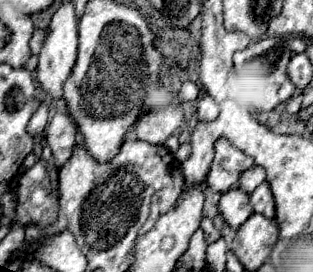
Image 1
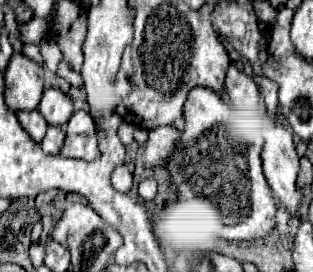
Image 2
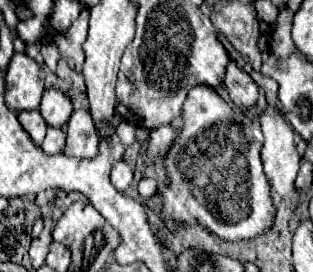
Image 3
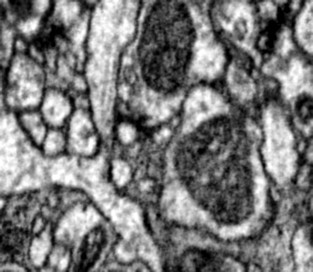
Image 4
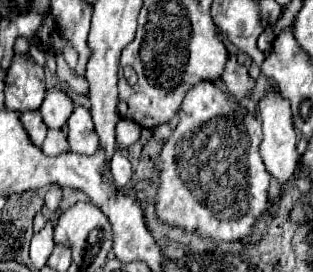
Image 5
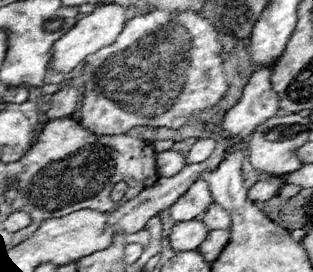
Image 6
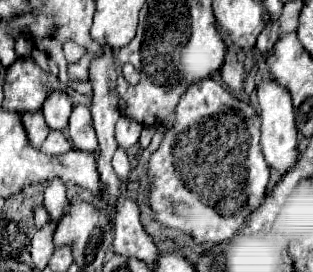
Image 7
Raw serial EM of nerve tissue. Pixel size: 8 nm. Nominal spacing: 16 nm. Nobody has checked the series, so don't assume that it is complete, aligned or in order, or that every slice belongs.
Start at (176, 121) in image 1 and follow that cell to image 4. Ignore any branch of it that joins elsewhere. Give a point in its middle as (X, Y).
(163, 134)

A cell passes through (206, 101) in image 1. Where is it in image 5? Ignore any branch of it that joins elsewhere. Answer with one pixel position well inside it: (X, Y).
(122, 169)

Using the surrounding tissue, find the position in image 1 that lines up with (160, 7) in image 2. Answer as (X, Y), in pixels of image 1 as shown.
(98, 251)

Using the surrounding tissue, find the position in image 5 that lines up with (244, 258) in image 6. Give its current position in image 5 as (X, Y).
(7, 145)

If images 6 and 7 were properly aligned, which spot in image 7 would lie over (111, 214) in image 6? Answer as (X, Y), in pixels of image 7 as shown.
(115, 56)

